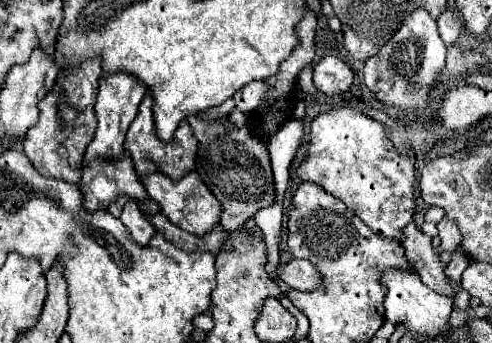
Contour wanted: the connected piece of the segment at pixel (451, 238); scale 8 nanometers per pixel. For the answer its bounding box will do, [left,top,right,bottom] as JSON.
[437,217,461,252]

